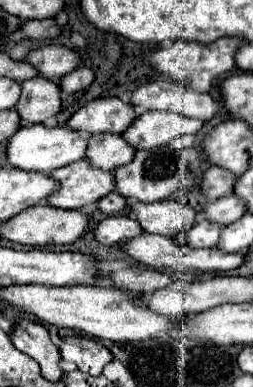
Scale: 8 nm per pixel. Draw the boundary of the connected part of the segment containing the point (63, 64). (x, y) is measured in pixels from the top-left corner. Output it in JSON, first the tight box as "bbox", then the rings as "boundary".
{"bbox":[22,45,78,79],"boundary":[[[48,45],[48,47],[40,47],[40,49],[32,49],[22,61],[30,63],[32,67],[38,69],[38,77],[46,77],[46,79],[60,79],[62,75],[74,71],[74,67],[78,65],[78,55],[68,49],[68,47],[60,47],[60,45]]]}

